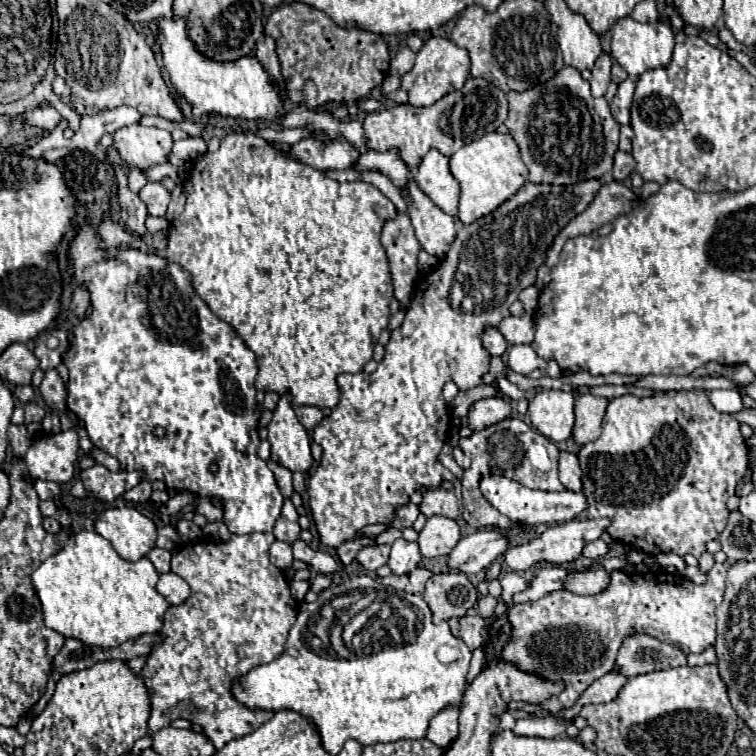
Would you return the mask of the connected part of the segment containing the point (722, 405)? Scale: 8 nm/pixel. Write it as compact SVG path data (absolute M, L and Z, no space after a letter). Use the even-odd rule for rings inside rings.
M713 390L711 392L711 404L719 410L719 412L727 412L727 414L735 414L743 410L743 402L741 402L741 394L737 390Z

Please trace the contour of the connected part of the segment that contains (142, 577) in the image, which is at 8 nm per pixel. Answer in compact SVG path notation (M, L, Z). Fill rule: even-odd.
M81 530L73 534L61 552L47 558L31 574L31 580L43 604L47 628L63 634L65 638L77 638L85 644L101 648L115 648L117 644L123 644L141 634L155 634L161 628L161 616L169 608L167 600L155 590L159 574L153 568L151 560L149 558L141 558L139 562L123 560L109 544L109 540L97 536L97 532L93 530Z

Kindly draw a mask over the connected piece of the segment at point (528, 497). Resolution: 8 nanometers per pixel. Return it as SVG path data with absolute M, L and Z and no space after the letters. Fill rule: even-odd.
M489 476L485 480L481 480L481 492L485 494L485 498L501 512L505 514L509 520L513 522L521 522L521 524L561 524L561 522L569 522L573 520L579 512L583 512L587 508L587 500L583 494L577 492L541 492L541 490L531 490L521 486L515 480L507 480L503 476Z

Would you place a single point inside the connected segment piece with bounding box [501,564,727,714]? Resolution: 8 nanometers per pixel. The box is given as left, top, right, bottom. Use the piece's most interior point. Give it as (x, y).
(563, 636)

